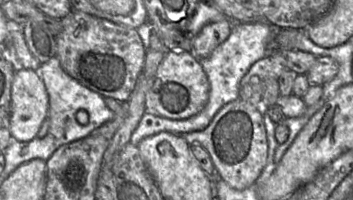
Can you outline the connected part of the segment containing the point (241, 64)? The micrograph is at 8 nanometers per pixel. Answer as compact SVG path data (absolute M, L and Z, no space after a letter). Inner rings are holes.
M233 22L227 40L219 45L209 57L199 59L210 85L209 99L204 109L198 114L182 120L164 118L147 111L132 133L130 142L137 146L142 139L160 132L186 134L203 131L207 128L224 105L239 99L240 81L251 66L269 53L280 53L273 50L273 29L275 28L268 22Z

